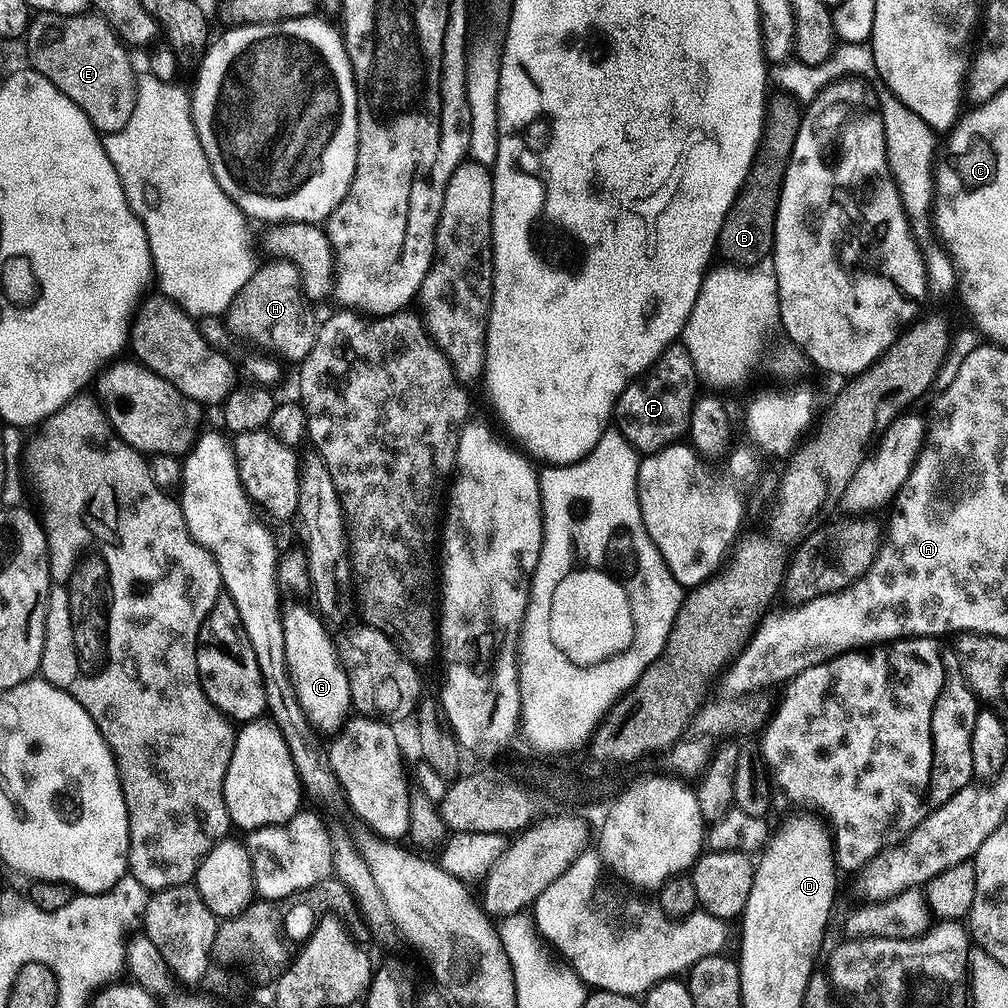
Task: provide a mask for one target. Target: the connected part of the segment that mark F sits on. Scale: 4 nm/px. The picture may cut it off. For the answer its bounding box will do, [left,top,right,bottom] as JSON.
[614,342,698,453]

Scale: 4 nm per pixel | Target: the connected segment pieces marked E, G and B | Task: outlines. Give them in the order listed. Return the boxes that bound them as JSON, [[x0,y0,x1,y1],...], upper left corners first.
[[26,10,138,134],[282,604,352,734],[716,94,802,267]]

